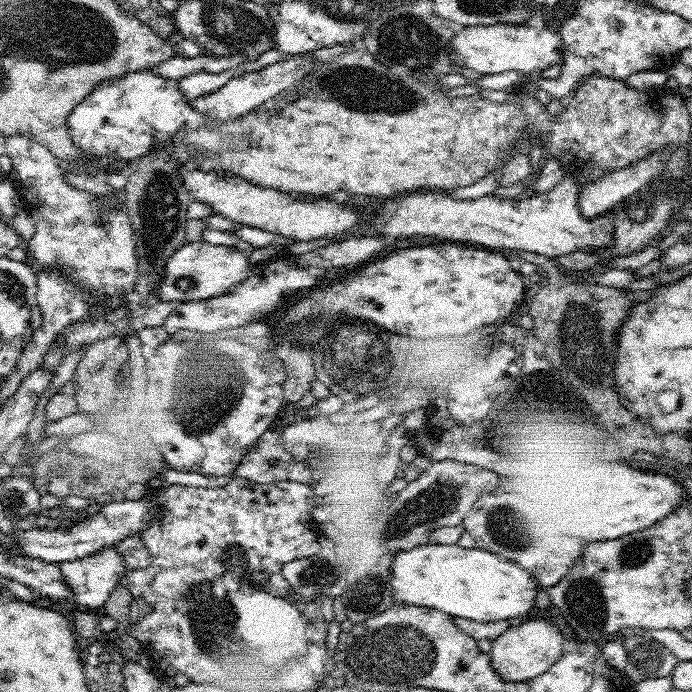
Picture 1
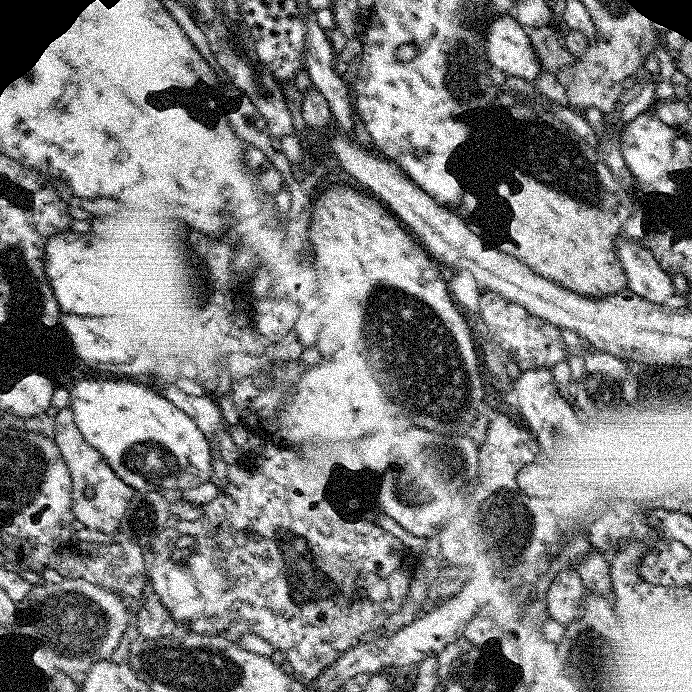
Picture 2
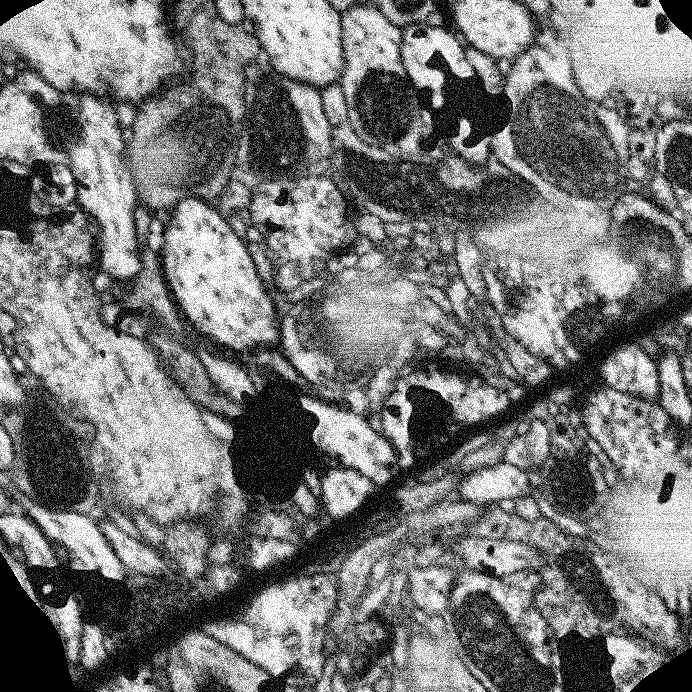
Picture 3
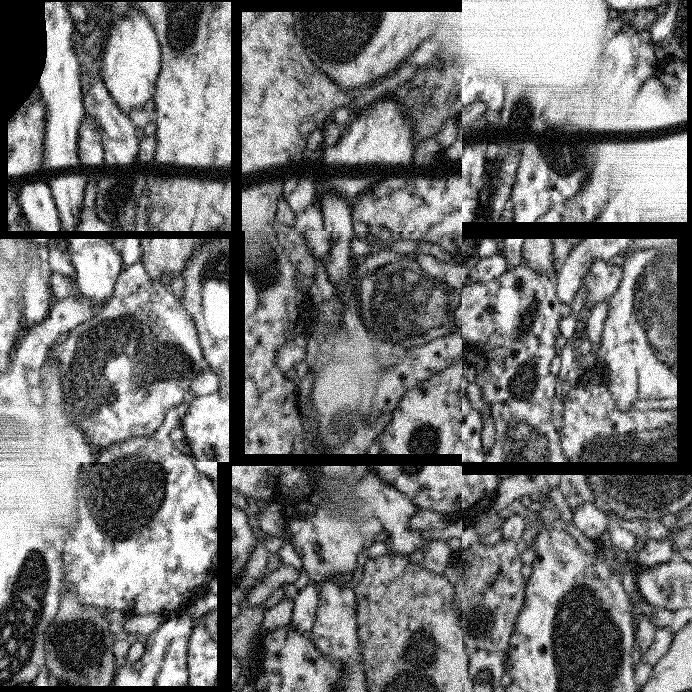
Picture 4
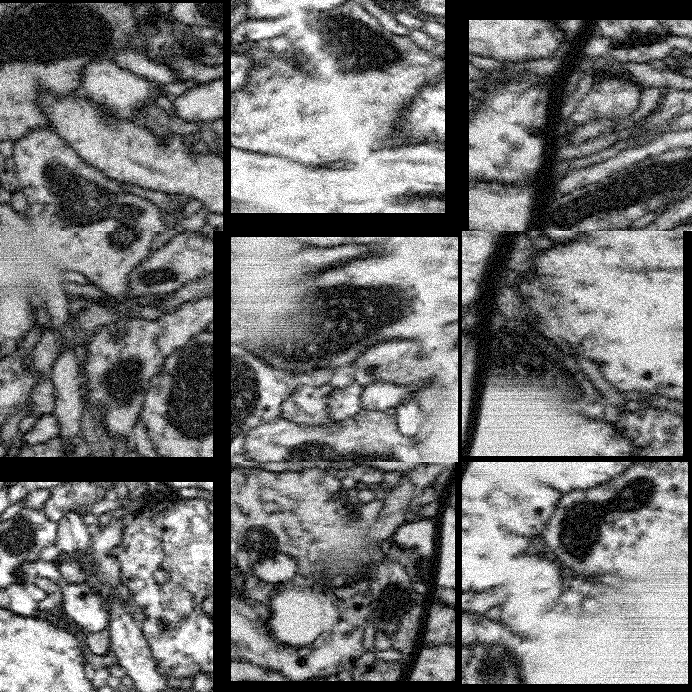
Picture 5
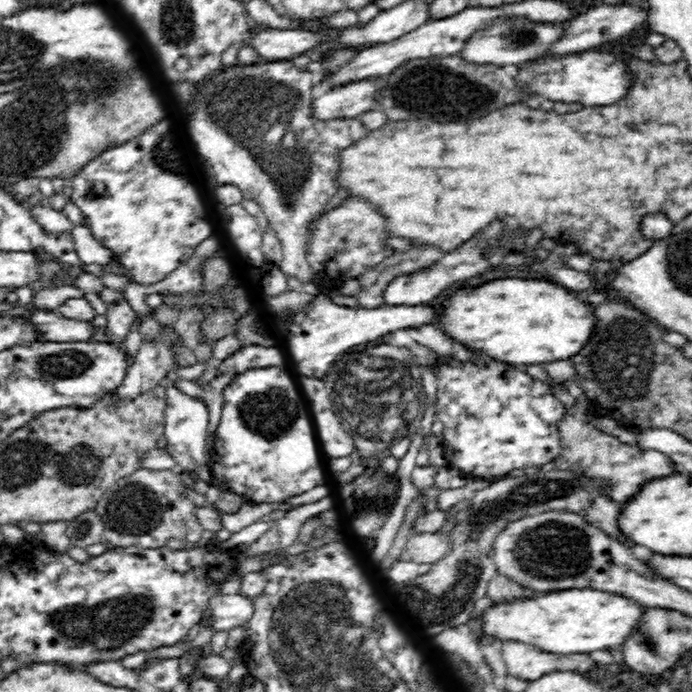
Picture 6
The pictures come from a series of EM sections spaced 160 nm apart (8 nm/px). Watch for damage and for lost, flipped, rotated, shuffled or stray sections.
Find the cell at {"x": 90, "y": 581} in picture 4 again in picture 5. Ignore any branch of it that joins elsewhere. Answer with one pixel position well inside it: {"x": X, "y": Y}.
{"x": 106, "y": 84}

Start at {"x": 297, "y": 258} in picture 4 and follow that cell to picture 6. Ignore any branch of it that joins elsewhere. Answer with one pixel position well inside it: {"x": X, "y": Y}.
{"x": 373, "y": 282}

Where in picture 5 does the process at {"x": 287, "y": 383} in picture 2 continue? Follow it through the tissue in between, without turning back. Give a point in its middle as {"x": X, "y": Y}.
{"x": 307, "y": 406}

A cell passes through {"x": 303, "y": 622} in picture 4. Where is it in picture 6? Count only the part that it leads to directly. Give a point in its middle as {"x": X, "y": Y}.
{"x": 56, "y": 328}

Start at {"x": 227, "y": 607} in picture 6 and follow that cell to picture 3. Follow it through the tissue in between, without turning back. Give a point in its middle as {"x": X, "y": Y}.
{"x": 626, "y": 366}

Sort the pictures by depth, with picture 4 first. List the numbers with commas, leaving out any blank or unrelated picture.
4, 6, 3, 1, 5, 2

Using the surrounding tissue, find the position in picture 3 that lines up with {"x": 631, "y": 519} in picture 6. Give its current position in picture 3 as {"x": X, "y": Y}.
{"x": 319, "y": 50}

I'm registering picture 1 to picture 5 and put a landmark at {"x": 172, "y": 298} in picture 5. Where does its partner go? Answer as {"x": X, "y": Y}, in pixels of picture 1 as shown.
{"x": 164, "y": 303}

